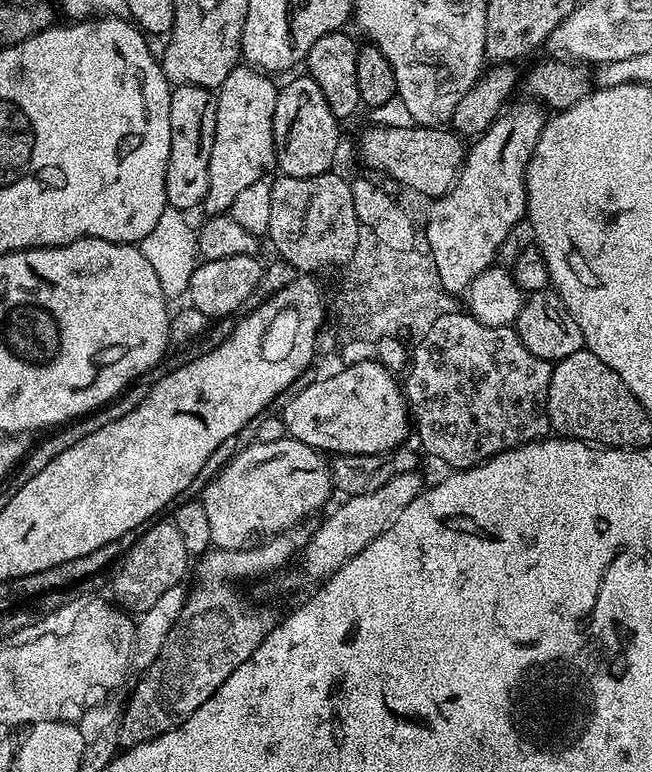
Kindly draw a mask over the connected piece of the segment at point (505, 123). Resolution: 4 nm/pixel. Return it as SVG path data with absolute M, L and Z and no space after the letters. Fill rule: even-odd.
M513 103L507 110L501 111L492 121L492 125L471 141L472 146L470 144L467 149L454 185L443 196L431 201L432 209L428 212L428 225L425 226L424 232L422 228L422 236L428 239L426 251L432 258L432 265L436 268L440 285L443 286L445 293L466 293L474 278L494 264L510 230L517 222L525 219L526 170L534 154L534 146L538 146L538 138L546 123L545 109L539 103L527 103L516 105Z

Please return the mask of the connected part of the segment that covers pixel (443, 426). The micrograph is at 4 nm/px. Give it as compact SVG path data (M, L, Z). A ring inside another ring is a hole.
M449 310L443 312L426 330L426 334L415 341L414 347L410 352L410 359L406 371L402 376L402 391L405 400L408 401L408 411L410 413L411 423L414 425L414 432L420 435L420 444L432 456L437 456L447 467L452 470L461 468L473 468L484 460L489 460L491 456L496 456L499 452L505 452L511 448L517 448L520 444L529 444L532 440L542 440L549 435L550 425L548 422L548 391L550 390L550 374L552 373L552 364L547 360L538 358L522 346L518 338L515 327L486 326L482 322L469 315L467 311L455 312Z

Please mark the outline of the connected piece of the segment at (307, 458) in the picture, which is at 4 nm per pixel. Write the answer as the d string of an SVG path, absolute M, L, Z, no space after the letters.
M283 438L284 440L264 440L261 444L252 444L249 448L241 447L236 455L228 461L227 464L221 468L220 473L209 480L207 484L203 485L202 494L199 493L198 499L202 510L206 510L206 519L210 525L210 538L212 539L212 548L222 548L227 552L235 552L237 550L244 550L249 547L257 538L271 538L277 534L287 533L288 528L295 526L299 520L307 518L311 512L316 512L328 500L328 495L333 495L334 489L332 486L332 470L329 461L326 459L325 453L306 446L306 442L301 440L293 440L291 438Z

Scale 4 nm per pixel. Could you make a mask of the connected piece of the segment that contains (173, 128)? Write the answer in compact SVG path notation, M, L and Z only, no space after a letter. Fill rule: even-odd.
M178 85L172 88L172 97L170 98L170 158L166 166L166 198L169 208L179 208L189 210L188 208L199 209L206 198L206 186L210 182L210 150L214 146L214 126L218 122L218 106L216 105L216 92L211 88L203 88L198 85Z

